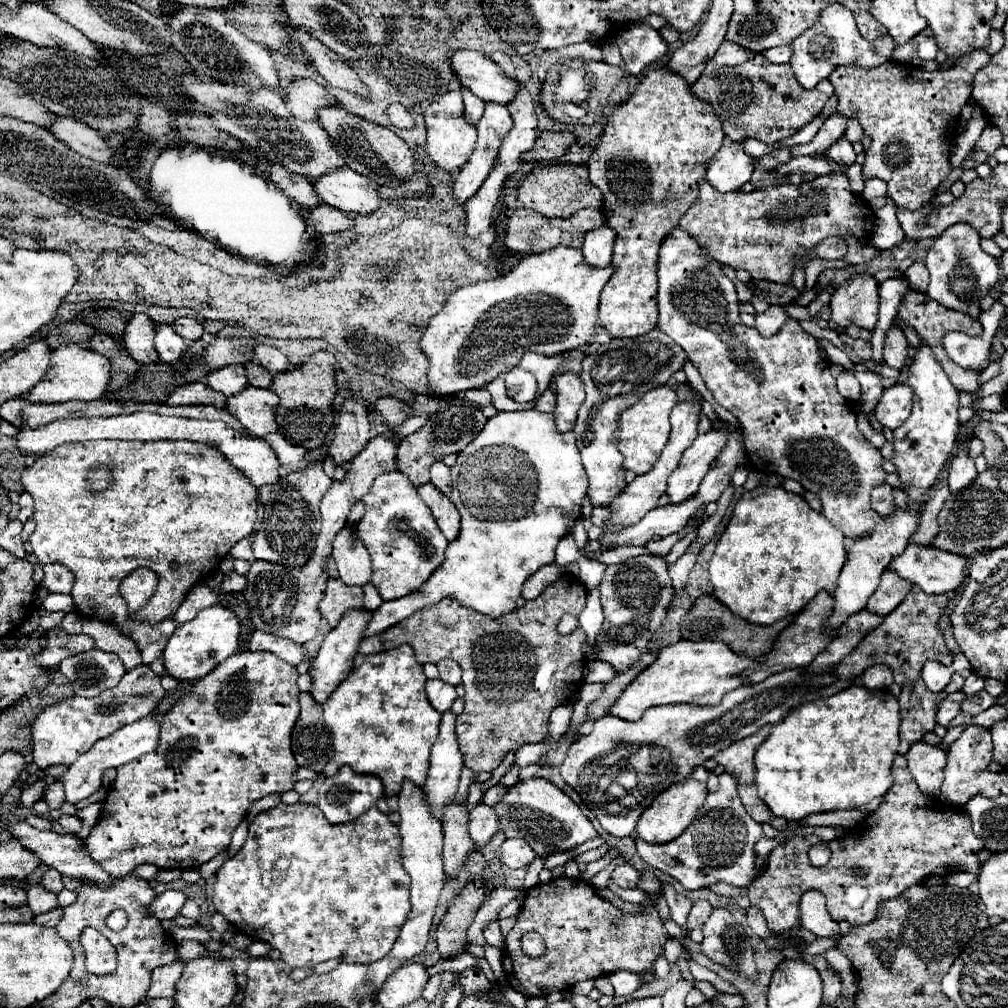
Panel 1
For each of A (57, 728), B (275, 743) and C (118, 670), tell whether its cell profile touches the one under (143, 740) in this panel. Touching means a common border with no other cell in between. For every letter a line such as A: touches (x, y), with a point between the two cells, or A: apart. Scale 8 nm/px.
A: touches (108, 735)
B: touches (146, 753)
C: apart

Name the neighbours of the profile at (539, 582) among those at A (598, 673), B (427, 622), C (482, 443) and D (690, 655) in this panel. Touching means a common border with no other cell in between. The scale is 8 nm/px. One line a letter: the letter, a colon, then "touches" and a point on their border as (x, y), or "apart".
A: apart
B: touches (546, 587)
C: touches (530, 575)
D: apart

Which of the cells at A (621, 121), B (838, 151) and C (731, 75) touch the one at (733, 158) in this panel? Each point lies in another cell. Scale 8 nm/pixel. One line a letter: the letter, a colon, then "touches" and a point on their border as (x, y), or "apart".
A: touches (712, 156)
B: apart
C: touches (733, 140)

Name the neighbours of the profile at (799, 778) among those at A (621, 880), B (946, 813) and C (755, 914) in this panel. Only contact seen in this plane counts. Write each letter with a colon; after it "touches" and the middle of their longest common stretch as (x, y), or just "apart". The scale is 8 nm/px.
A: apart
B: touches (891, 774)
C: apart

